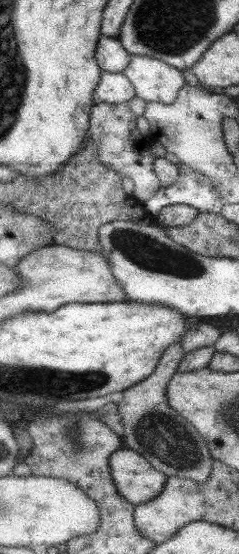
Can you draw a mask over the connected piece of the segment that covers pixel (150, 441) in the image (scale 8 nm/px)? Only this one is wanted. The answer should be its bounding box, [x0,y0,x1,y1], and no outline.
[117,340,215,482]

